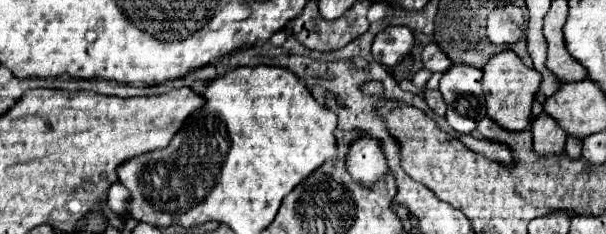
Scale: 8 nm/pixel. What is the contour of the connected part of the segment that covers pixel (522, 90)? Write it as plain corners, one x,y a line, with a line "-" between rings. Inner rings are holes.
504,50
488,60
484,66
482,90
486,96
486,112
488,116
504,130
520,132
530,126
530,108
534,102
534,92
540,88
542,74
534,68
528,68
512,50

